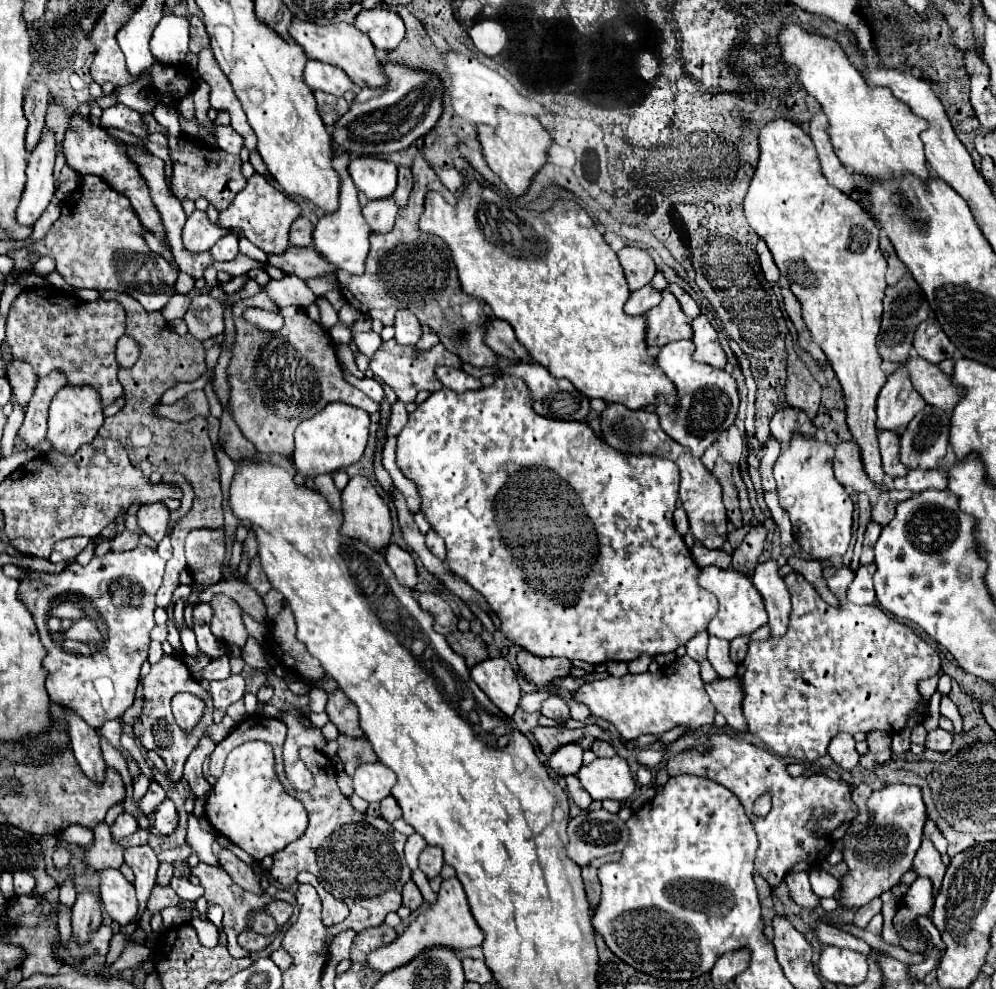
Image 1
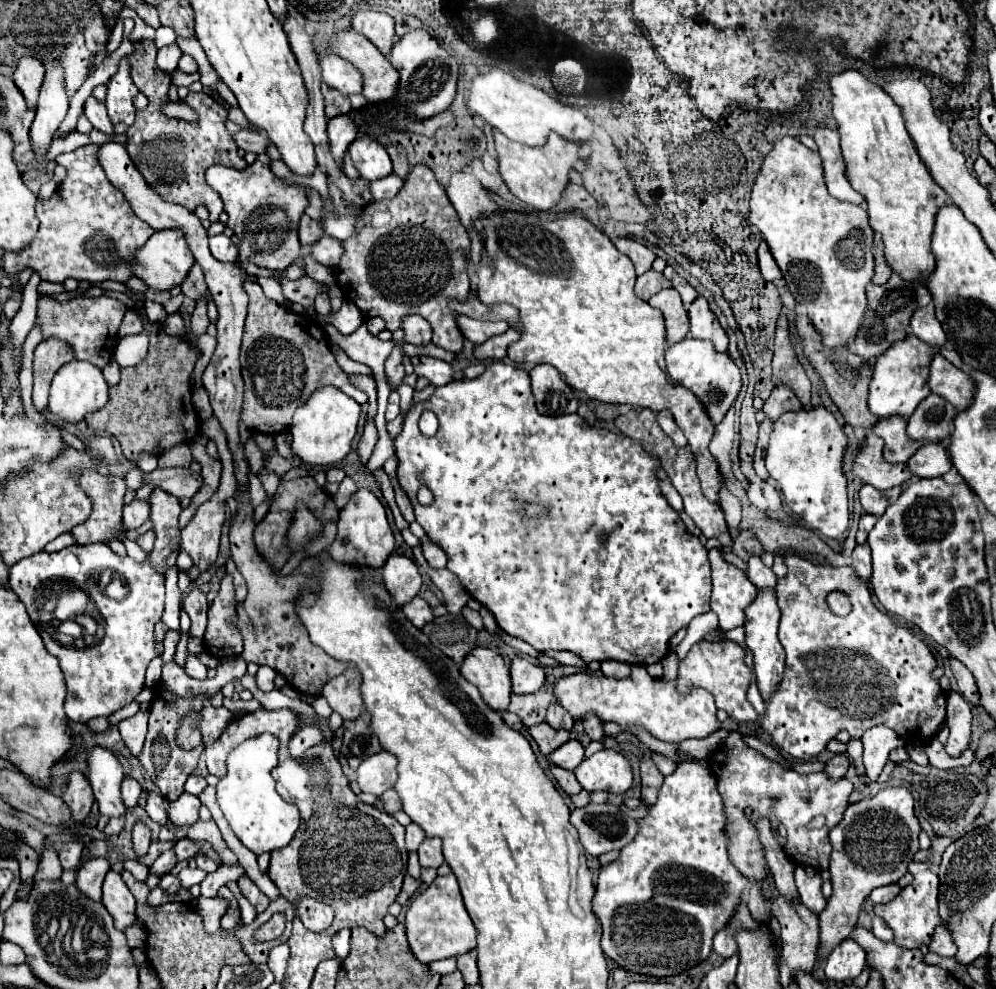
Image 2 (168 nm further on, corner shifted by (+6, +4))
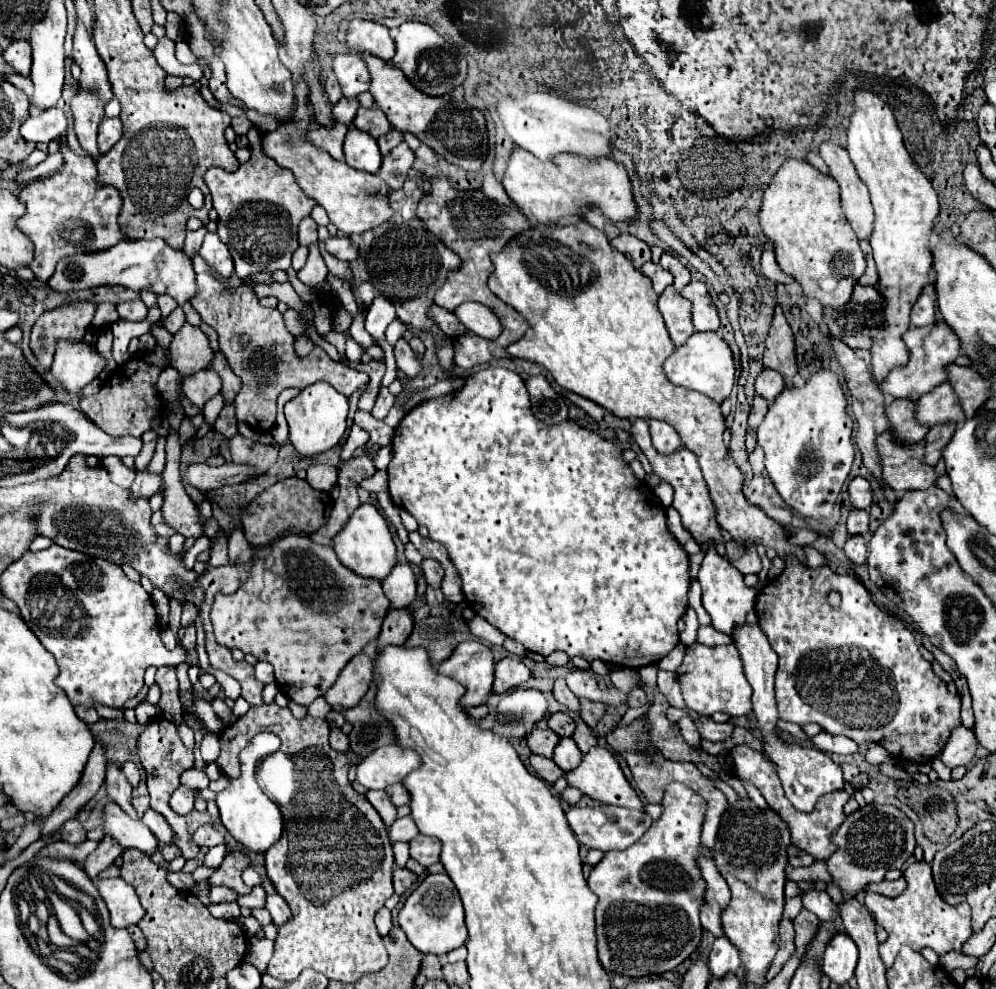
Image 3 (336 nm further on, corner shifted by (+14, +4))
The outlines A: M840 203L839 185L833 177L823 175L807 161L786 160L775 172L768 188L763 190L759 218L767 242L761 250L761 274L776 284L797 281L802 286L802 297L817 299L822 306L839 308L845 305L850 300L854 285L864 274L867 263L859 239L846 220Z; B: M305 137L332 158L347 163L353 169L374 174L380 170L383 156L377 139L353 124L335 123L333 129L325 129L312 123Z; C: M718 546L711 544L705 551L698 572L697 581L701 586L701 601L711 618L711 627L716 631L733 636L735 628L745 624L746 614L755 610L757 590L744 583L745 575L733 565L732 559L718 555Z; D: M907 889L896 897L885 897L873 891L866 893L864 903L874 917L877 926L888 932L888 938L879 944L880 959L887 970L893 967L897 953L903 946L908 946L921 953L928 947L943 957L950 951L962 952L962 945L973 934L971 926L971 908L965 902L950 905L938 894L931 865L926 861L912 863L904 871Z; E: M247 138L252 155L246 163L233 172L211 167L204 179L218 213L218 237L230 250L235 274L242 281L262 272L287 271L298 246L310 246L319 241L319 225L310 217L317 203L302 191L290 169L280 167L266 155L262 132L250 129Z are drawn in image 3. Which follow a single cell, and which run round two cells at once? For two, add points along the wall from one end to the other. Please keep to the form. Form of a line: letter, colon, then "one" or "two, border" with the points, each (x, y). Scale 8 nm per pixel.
A: two, border (767, 240), (773, 246), (778, 265), (795, 279)
B: two, border (349, 126), (345, 132), (342, 144), (345, 161)
C: one
D: one
E: two, border (309, 216), (306, 216), (298, 224), (297, 239), (299, 245)

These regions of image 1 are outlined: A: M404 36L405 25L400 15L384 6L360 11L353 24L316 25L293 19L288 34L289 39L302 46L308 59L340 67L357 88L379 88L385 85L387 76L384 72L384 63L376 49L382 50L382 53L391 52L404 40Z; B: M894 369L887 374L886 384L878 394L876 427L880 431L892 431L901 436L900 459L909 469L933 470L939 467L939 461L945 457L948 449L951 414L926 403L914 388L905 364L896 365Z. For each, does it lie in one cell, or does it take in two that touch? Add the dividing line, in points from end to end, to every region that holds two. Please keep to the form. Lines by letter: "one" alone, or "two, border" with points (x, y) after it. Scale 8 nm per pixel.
A: two, border (352, 24), (359, 28), (376, 48)
B: two, border (926, 403), (909, 421), (901, 435)

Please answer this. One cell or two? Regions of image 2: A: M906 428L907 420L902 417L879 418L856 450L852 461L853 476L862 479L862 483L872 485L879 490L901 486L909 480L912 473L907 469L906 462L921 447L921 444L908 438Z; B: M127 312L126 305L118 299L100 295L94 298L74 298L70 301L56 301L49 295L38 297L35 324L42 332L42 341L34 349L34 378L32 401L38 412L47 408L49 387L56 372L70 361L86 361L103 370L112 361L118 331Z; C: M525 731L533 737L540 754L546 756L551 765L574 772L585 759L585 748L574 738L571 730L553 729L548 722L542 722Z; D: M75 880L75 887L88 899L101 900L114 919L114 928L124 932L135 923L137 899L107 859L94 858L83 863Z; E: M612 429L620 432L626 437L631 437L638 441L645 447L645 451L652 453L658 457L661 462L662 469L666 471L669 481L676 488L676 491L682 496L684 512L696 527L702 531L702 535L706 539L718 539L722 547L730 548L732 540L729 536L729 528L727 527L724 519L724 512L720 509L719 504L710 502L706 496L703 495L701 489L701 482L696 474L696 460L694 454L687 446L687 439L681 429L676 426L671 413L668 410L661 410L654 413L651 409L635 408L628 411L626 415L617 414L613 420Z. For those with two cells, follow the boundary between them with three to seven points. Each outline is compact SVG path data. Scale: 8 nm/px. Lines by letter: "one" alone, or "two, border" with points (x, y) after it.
A: two, border (871, 432), (874, 432), (883, 441), (882, 453), (887, 460), (892, 463), (905, 463)
B: two, border (43, 340), (55, 338), (64, 341), (71, 349), (74, 359)
C: two, border (573, 736), (560, 746), (547, 757)
D: two, border (110, 867), (100, 887), (101, 899)
E: two, border (655, 413), (655, 419), (661, 430), (676, 445), (686, 446)

